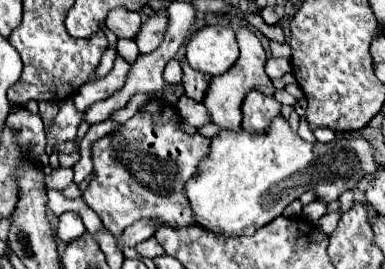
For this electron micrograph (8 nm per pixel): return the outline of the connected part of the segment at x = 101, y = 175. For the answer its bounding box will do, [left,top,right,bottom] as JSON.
[83,99,207,237]

